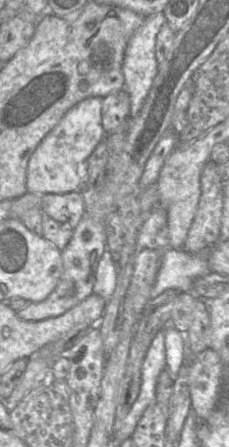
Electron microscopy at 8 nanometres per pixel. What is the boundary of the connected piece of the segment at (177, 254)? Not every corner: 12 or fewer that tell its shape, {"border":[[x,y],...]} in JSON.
{"border":[[168,248],[151,299],[168,289],[199,297],[211,252]]}

